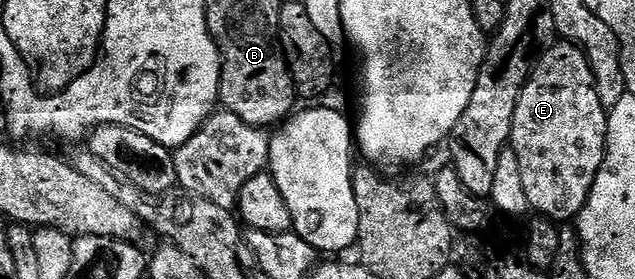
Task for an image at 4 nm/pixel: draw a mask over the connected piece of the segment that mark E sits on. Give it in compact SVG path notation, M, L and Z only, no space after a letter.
M556 43L536 61L531 78L517 99L517 111L513 111L509 148L517 155L517 163L521 166L521 180L528 206L535 209L538 216L548 217L556 223L571 223L578 218L605 159L607 114L608 110L604 109L601 99L597 99L593 71L576 45Z

